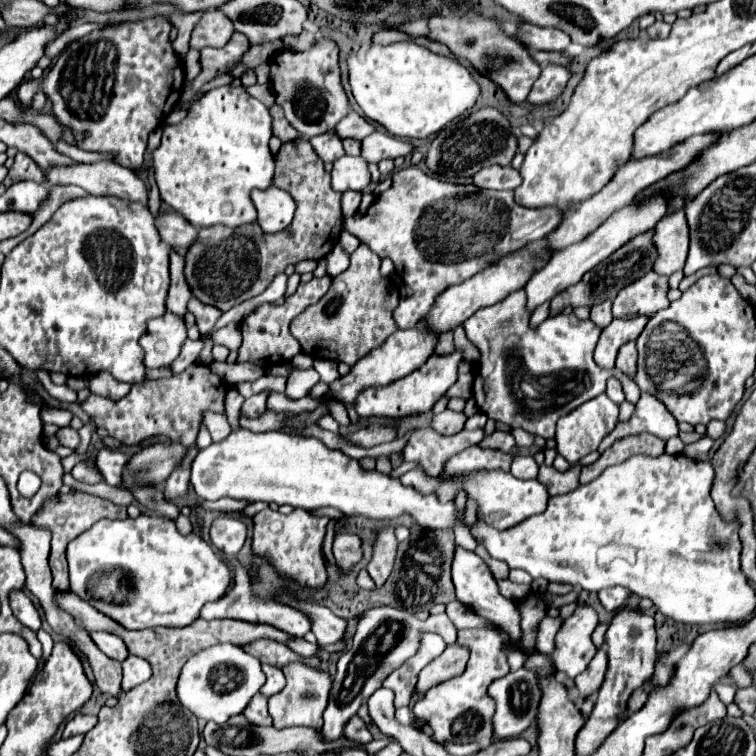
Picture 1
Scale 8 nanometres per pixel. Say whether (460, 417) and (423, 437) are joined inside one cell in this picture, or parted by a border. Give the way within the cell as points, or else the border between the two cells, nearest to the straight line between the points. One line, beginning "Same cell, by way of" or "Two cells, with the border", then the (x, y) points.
Two cells, with the border (431, 426), (433, 429), (436, 429), (436, 432), (439, 432), (441, 435), (446, 436), (456, 435), (458, 432), (465, 430)

